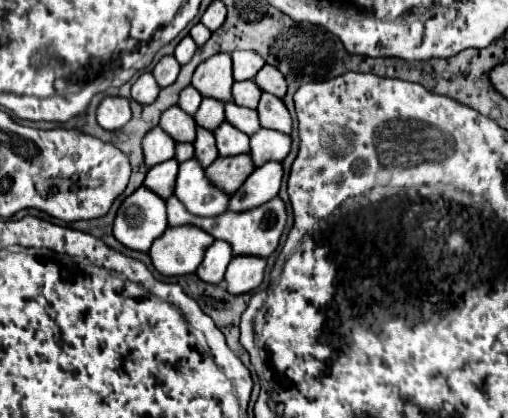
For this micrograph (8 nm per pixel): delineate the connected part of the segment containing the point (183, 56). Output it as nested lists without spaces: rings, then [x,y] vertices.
[[[185,36],[185,38],[177,44],[173,56],[175,56],[175,60],[177,60],[181,66],[185,66],[185,64],[193,58],[195,50],[197,50],[197,46],[195,46],[195,42],[191,40],[191,36]]]

